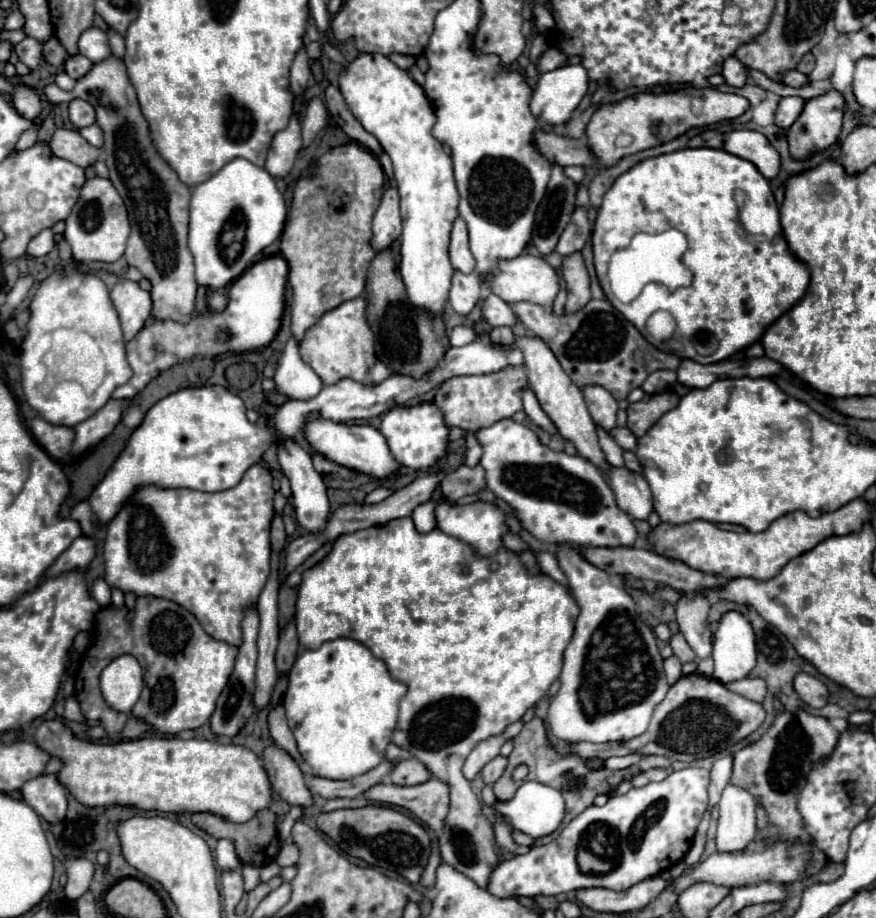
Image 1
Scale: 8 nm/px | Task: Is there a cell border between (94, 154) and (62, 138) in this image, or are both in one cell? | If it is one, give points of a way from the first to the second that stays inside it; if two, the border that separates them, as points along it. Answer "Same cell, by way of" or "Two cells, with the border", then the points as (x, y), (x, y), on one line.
Same cell, by way of (72, 153)

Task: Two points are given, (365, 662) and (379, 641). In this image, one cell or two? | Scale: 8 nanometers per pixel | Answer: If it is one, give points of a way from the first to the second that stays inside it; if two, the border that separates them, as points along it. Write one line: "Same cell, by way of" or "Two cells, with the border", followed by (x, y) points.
Two cells, with the border (334, 639), (348, 637), (363, 643), (377, 659), (383, 661), (391, 677), (395, 681), (399, 681), (399, 683)

